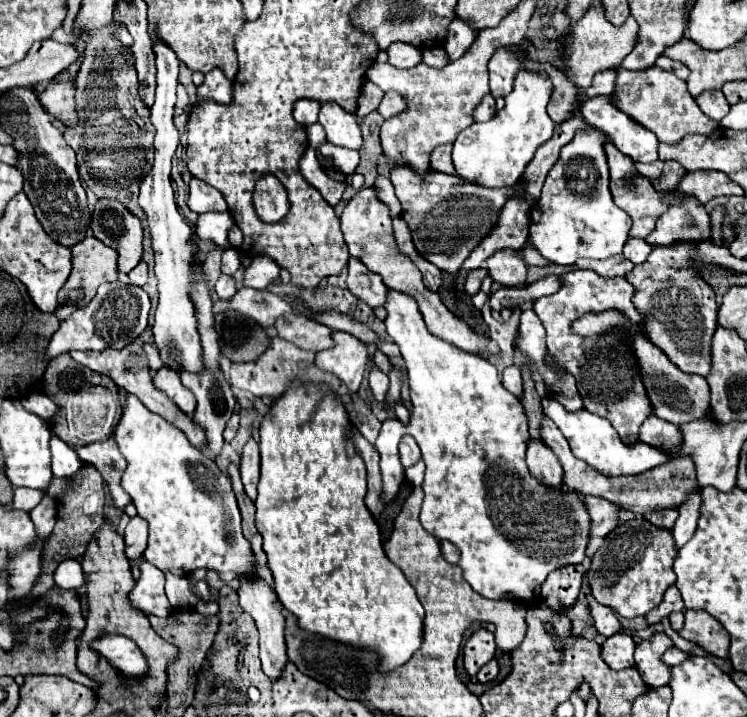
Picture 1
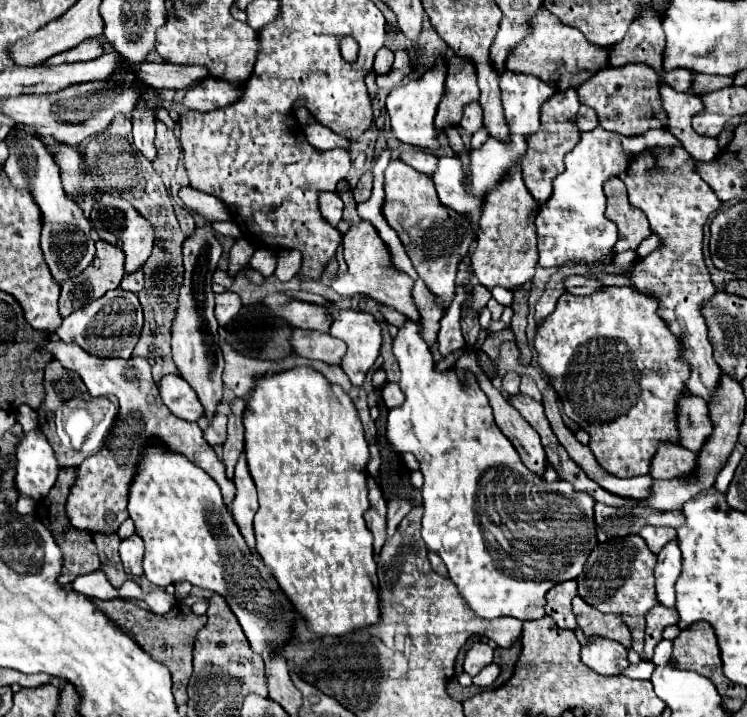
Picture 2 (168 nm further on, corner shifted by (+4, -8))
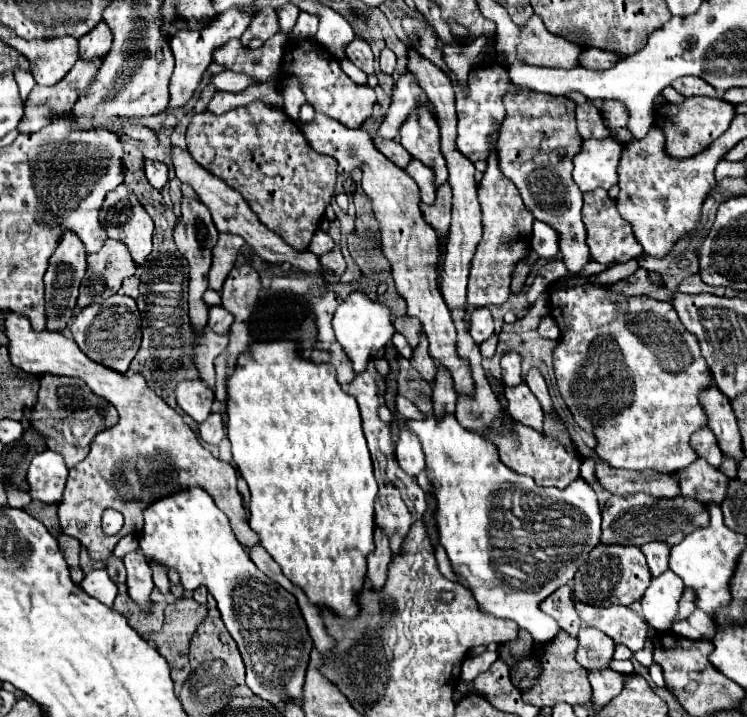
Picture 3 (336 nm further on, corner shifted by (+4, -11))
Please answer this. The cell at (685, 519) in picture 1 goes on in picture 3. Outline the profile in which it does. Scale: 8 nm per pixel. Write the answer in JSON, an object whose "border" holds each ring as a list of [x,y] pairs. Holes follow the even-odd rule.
{"border":[[[666,571],[664,575],[652,579],[642,597],[642,611],[644,619],[656,631],[670,631],[672,621],[678,613],[678,601],[682,597],[682,591],[684,583],[672,571]]]}

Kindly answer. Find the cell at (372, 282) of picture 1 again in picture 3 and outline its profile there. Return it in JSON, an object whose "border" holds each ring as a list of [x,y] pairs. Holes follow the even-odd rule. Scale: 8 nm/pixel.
{"border":[[[398,317],[398,319],[394,319],[394,327],[396,327],[398,333],[402,333],[408,339],[408,343],[410,343],[412,349],[418,347],[418,343],[420,343],[420,331],[422,331],[418,319]]]}

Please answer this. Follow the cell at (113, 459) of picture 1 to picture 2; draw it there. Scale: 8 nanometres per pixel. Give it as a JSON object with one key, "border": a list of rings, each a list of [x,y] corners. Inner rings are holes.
{"border":[[[52,340],[48,344],[52,348],[52,354],[64,368],[80,374],[84,384],[88,386],[88,392],[92,396],[106,396],[114,394],[120,400],[120,414],[116,416],[116,424],[112,426],[112,432],[108,434],[108,440],[104,442],[104,448],[88,456],[80,466],[78,466],[78,480],[68,496],[66,504],[66,514],[72,522],[72,526],[80,530],[90,530],[90,532],[116,532],[118,526],[128,518],[126,510],[126,500],[128,500],[128,480],[132,478],[132,464],[136,464],[136,452],[140,448],[140,440],[144,436],[160,436],[170,448],[176,448],[182,452],[188,460],[192,460],[196,466],[200,466],[204,472],[208,472],[218,486],[222,488],[224,504],[230,506],[234,500],[234,482],[230,482],[224,474],[224,464],[218,460],[214,454],[212,446],[204,440],[202,428],[196,422],[186,422],[174,416],[160,400],[158,386],[152,380],[150,374],[150,364],[144,358],[98,358],[76,344],[64,344],[60,340]]]}

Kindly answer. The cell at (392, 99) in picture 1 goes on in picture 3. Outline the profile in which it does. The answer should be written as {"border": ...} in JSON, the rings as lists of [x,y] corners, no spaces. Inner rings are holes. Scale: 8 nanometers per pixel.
{"border":[[[416,107],[416,111],[412,111],[400,129],[400,137],[400,145],[434,171],[434,181],[440,187],[448,179],[448,169],[440,151],[440,129],[428,107]]]}

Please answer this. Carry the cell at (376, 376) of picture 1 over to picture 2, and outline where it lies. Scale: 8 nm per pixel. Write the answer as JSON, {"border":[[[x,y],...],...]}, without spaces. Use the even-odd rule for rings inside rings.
{"border":[[[386,384],[382,388],[382,400],[388,408],[394,408],[394,406],[400,406],[404,402],[404,394],[402,394],[398,384]]]}

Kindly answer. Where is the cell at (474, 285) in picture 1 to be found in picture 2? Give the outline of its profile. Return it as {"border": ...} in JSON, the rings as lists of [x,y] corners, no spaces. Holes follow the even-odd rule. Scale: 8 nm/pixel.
{"border":[[[474,284],[474,288],[472,288],[472,308],[480,310],[482,306],[486,306],[488,300],[490,300],[490,290],[480,286],[480,284]]]}

